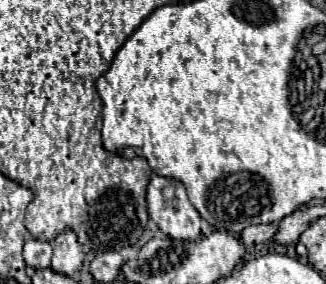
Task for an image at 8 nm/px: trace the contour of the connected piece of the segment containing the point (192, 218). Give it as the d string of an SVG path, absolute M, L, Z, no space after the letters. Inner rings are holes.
M152 174L148 184L148 212L156 226L174 240L198 240L200 238L200 214L190 204L182 182Z

